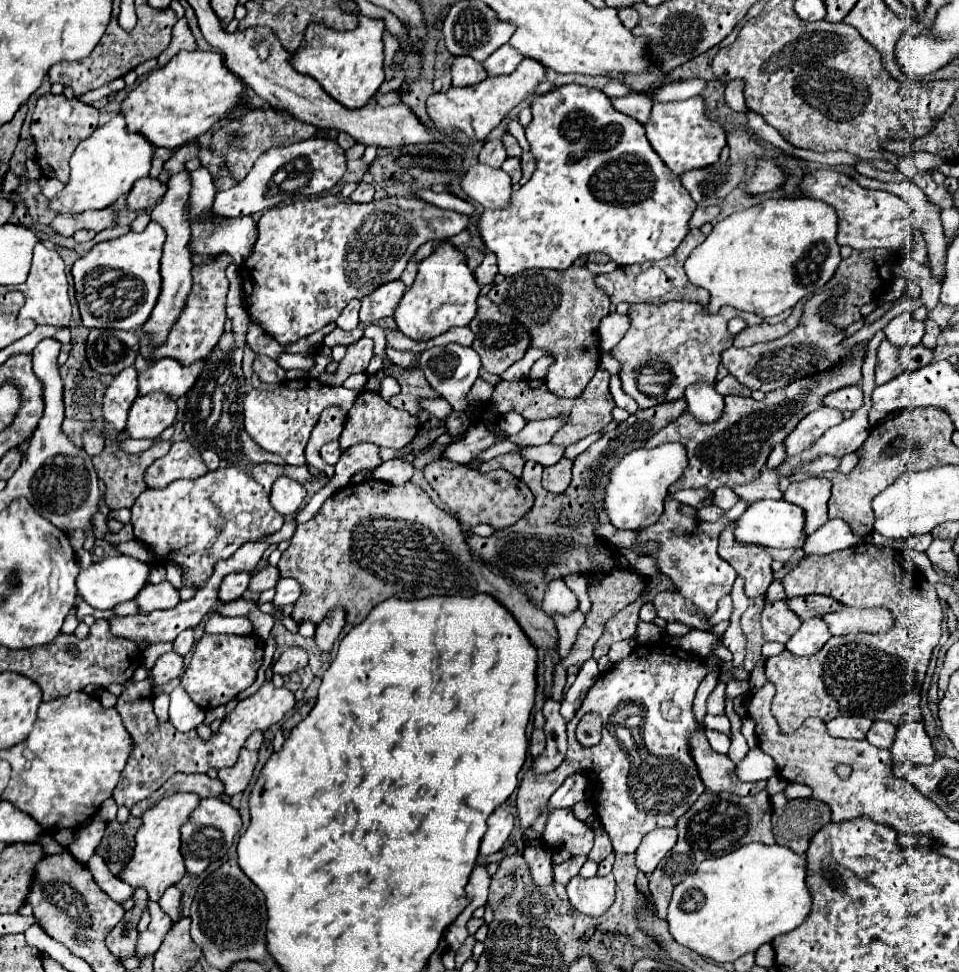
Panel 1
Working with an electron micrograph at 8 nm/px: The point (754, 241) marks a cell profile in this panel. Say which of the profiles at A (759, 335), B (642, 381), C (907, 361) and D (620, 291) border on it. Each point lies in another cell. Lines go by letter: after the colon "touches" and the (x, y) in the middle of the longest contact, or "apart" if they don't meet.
A: touches (799, 301)
B: touches (733, 308)
C: apart
D: touches (687, 275)

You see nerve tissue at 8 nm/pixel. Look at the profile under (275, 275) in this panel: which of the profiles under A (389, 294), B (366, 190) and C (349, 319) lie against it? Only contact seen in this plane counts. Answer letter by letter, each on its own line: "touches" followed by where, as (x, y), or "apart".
A: touches (380, 286)
B: touches (358, 202)
C: touches (345, 306)

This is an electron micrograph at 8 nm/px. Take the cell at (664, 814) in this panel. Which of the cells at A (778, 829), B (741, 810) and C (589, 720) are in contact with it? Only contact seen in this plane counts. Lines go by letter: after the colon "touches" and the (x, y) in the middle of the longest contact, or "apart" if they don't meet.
A: apart
B: touches (689, 808)
C: touches (600, 732)

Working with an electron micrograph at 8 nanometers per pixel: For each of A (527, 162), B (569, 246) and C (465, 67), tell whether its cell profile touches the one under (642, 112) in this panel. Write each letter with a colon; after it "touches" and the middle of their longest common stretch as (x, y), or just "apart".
A: apart
B: touches (624, 112)
C: apart

